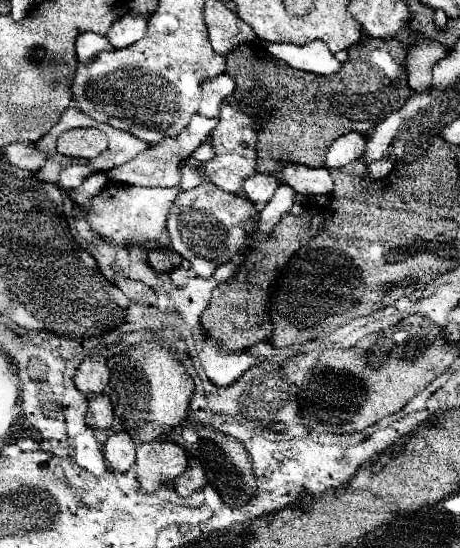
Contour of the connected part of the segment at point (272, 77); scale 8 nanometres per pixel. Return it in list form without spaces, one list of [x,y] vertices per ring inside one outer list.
[[[363,39],[357,45],[351,45],[349,59],[341,65],[341,69],[333,75],[315,75],[307,71],[299,71],[289,67],[283,61],[267,57],[265,49],[259,43],[239,45],[233,53],[227,55],[225,73],[237,83],[235,91],[227,97],[227,105],[243,107],[243,99],[249,97],[255,89],[263,87],[267,95],[257,105],[247,105],[247,113],[257,117],[257,171],[261,173],[279,173],[287,161],[301,161],[308,167],[321,167],[325,161],[327,145],[335,137],[341,137],[349,131],[357,131],[361,135],[369,135],[369,131],[383,121],[393,111],[401,109],[405,101],[411,97],[411,87],[407,85],[407,69],[405,69],[407,47],[399,39],[391,41],[375,41]]]

